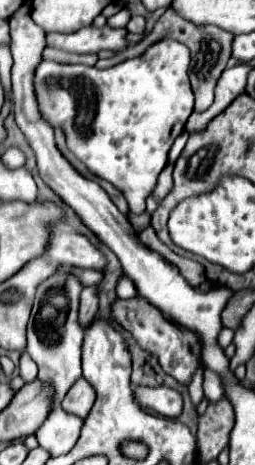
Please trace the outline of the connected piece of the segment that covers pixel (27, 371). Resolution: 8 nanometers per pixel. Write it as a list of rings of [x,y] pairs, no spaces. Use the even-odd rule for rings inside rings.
[[[21,354],[21,364],[19,364],[19,372],[21,372],[21,378],[25,382],[31,382],[31,378],[37,376],[37,364],[33,362],[33,358],[29,354]]]

